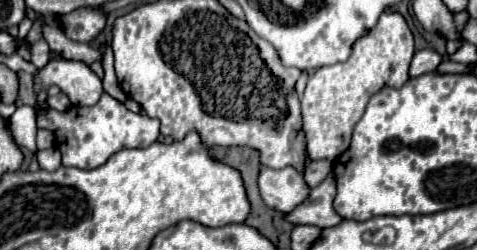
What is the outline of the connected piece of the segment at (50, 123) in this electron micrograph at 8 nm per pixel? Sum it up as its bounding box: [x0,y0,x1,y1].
[37,94,161,170]

